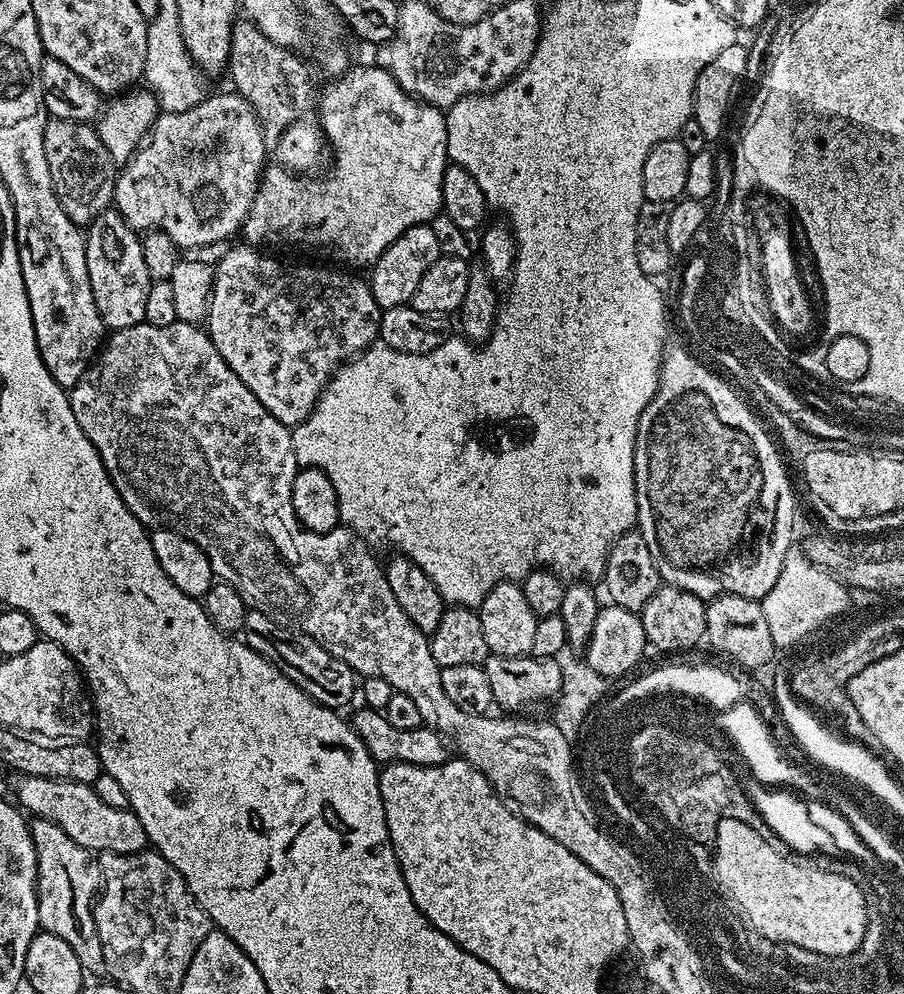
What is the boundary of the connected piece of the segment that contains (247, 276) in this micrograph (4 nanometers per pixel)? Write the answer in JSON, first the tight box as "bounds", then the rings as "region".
{"bounds":[206,242,382,426],"region":[[[240,242],[221,258],[220,265],[214,268],[212,292],[206,305],[206,331],[226,366],[238,374],[246,390],[250,390],[278,422],[295,426],[314,410],[336,369],[377,343],[382,309],[374,302],[367,279],[359,280],[356,277],[359,275],[351,271],[336,266],[315,268],[312,262],[287,264],[272,256],[275,255]]]}

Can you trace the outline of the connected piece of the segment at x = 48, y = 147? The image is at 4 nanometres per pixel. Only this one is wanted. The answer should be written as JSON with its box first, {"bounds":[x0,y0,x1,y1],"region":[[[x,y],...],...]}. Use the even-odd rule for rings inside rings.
{"bounds":[44,118,118,226],"region":[[[50,118],[44,127],[44,149],[54,194],[70,222],[87,226],[98,214],[109,211],[116,195],[118,165],[91,123]]]}

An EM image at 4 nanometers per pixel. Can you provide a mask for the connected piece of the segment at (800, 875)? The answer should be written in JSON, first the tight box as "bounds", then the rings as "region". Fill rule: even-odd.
{"bounds":[715,820,864,956],"region":[[[721,820],[720,847],[715,850],[716,861],[720,865],[717,870],[719,887],[744,911],[746,919],[752,923],[753,933],[764,936],[778,944],[793,944],[805,950],[817,951],[818,954],[832,956],[849,956],[862,942],[864,910],[860,900],[860,888],[846,875],[838,875],[826,870],[818,870],[810,866],[802,866],[799,859],[777,854],[771,846],[746,822]]]}

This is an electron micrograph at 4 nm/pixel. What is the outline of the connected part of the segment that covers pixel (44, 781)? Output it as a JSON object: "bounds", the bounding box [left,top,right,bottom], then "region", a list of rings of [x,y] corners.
{"bounds":[15,775,148,854],"region":[[[21,775],[15,781],[15,803],[25,813],[31,814],[37,820],[54,822],[78,846],[89,848],[93,854],[113,852],[114,854],[130,854],[143,852],[148,846],[148,835],[139,818],[128,808],[106,806],[102,798],[92,789],[91,784],[79,784],[73,780],[55,780],[41,776]]]}

